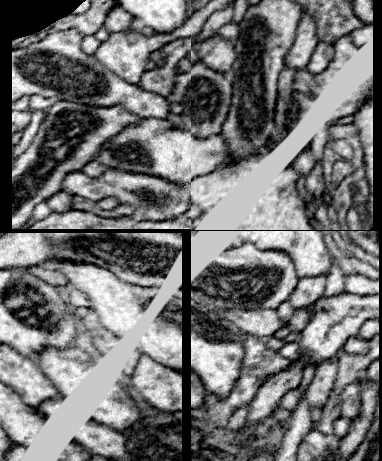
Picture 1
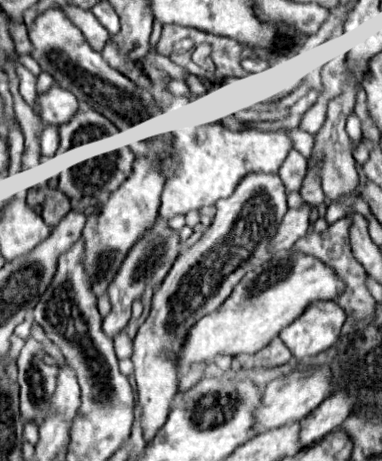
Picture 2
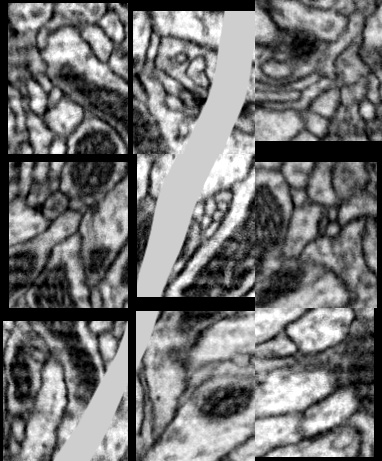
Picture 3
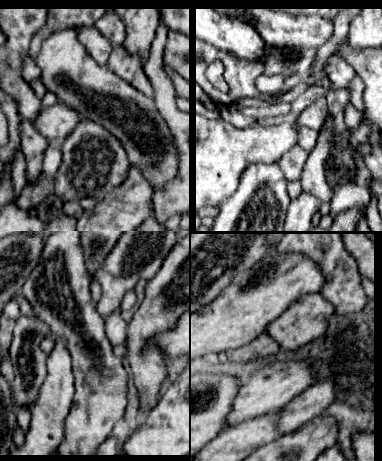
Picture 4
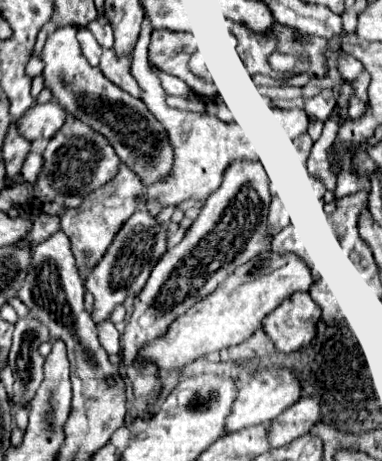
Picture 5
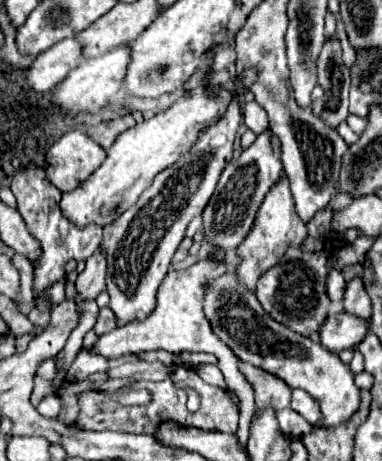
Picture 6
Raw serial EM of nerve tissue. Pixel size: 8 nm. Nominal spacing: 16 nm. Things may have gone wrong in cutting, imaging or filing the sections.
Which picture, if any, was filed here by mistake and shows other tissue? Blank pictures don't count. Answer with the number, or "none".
none

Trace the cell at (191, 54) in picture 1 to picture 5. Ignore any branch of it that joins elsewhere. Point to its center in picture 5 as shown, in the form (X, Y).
(32, 167)

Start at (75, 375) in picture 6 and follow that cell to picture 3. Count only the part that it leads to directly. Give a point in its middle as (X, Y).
(325, 106)

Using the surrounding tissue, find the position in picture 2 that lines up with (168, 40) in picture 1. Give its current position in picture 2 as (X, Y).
(17, 165)

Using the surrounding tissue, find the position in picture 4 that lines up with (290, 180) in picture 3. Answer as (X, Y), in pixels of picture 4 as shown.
(287, 175)

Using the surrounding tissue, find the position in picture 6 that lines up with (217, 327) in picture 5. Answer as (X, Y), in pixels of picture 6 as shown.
(150, 142)

